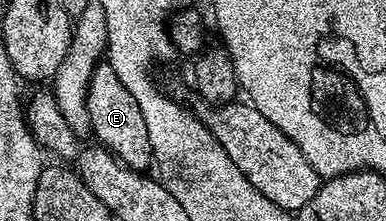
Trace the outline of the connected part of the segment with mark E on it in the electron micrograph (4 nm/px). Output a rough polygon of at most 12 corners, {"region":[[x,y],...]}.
{"region":[[110,63],[87,90],[90,134],[120,163],[152,166],[149,129]]}

